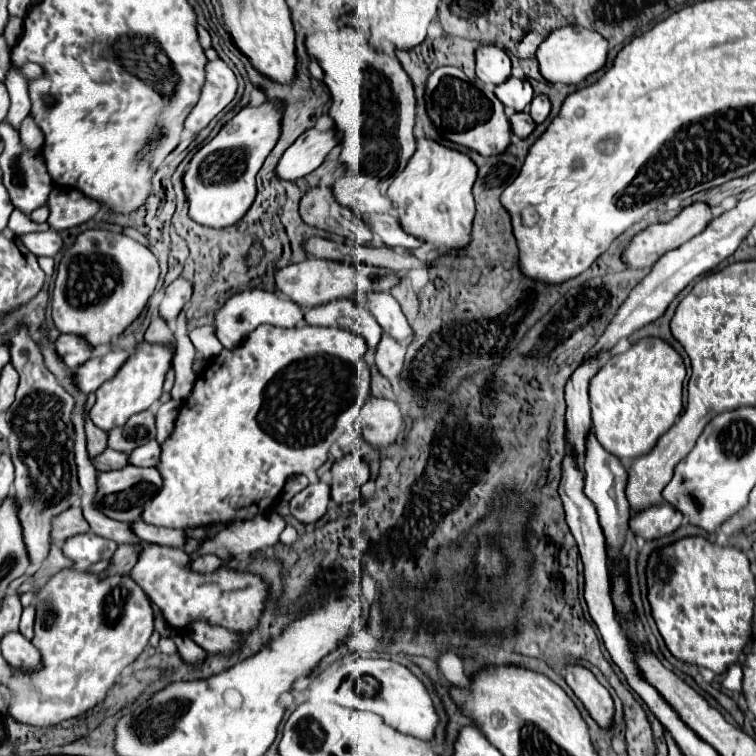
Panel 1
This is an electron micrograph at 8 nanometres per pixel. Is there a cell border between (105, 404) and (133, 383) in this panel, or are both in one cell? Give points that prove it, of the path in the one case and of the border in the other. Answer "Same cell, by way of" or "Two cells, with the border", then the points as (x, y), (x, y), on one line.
Same cell, by way of (119, 390)

